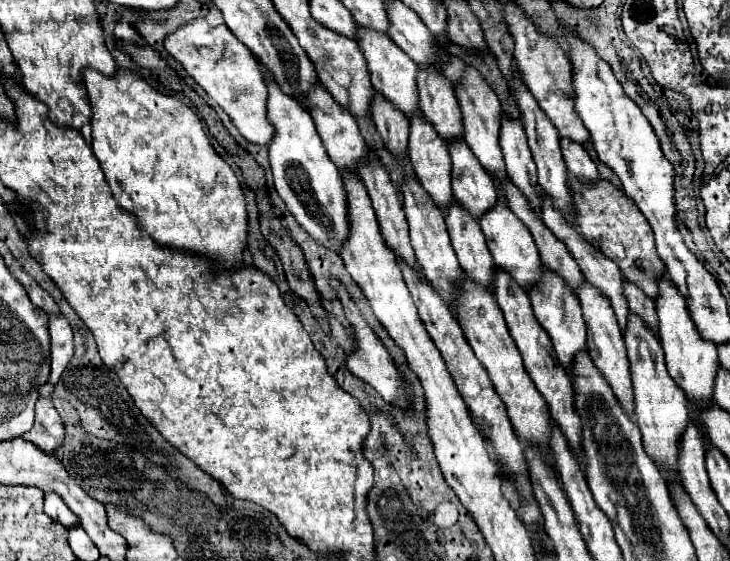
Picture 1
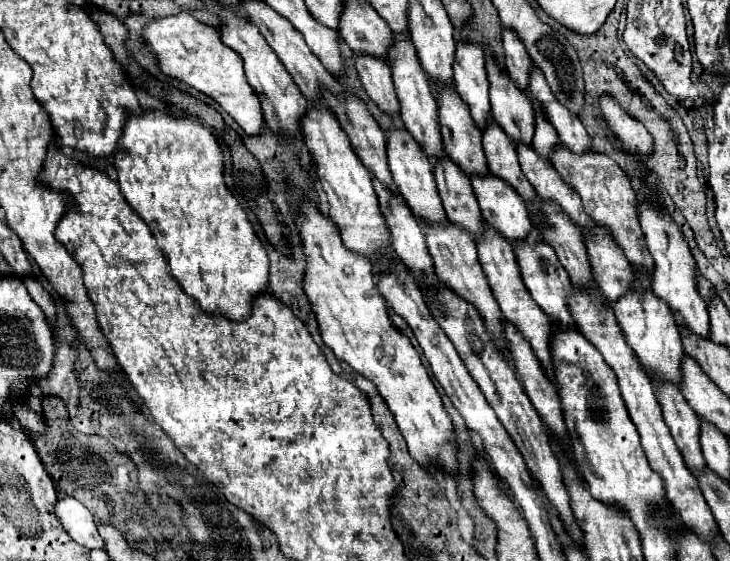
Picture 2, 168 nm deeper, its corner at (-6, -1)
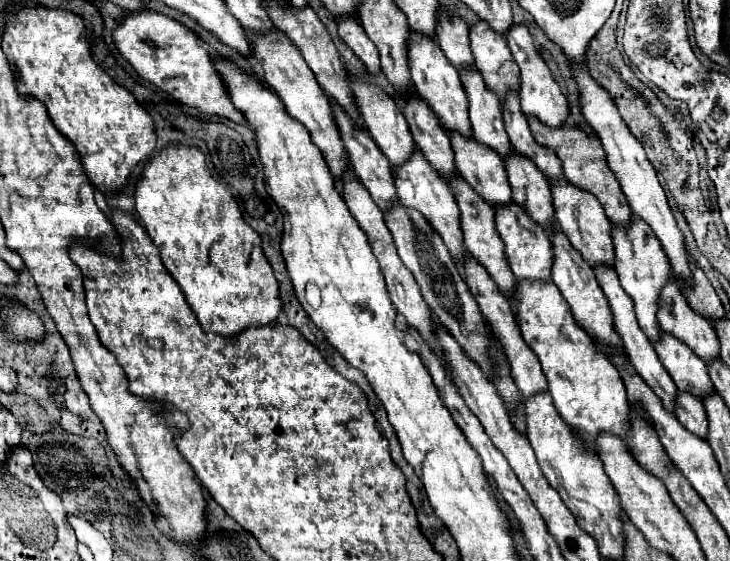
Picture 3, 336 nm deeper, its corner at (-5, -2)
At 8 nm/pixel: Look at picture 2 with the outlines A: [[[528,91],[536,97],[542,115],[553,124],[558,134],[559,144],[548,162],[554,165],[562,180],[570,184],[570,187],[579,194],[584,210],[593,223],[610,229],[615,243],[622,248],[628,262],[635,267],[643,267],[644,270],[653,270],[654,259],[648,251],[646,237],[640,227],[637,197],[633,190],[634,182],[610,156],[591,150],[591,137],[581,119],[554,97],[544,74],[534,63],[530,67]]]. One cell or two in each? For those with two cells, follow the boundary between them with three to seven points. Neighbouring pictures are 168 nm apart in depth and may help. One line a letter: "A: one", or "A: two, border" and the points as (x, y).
A: two, border (559, 142), (575, 154), (591, 150)

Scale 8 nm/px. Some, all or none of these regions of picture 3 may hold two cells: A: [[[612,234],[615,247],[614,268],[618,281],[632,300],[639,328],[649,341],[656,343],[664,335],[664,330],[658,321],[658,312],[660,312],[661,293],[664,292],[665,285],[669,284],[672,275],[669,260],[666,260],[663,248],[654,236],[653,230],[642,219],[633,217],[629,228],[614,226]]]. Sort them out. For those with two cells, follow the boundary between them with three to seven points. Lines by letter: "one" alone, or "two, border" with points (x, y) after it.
A: one

